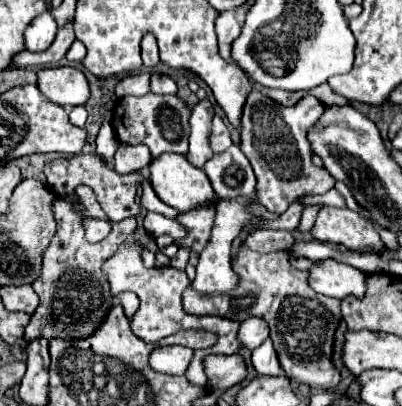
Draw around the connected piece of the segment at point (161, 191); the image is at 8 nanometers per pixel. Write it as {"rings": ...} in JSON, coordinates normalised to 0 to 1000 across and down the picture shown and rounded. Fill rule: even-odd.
{"rings":[[[413,374],[413,379],[398,379],[393,389],[378,389],[373,399],[373,453],[388,473],[388,483],[438,512],[443,522],[463,522],[463,517],[478,517],[488,502],[498,498],[522,498],[527,488],[537,488],[522,448],[517,448],[517,433],[507,429],[507,419],[478,409],[463,384],[453,379],[428,379],[428,374]]]}

